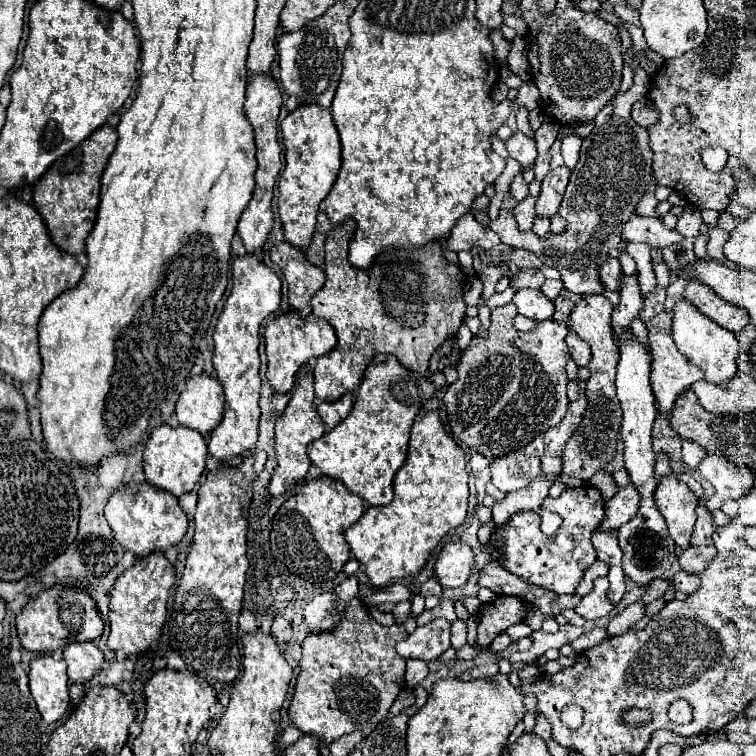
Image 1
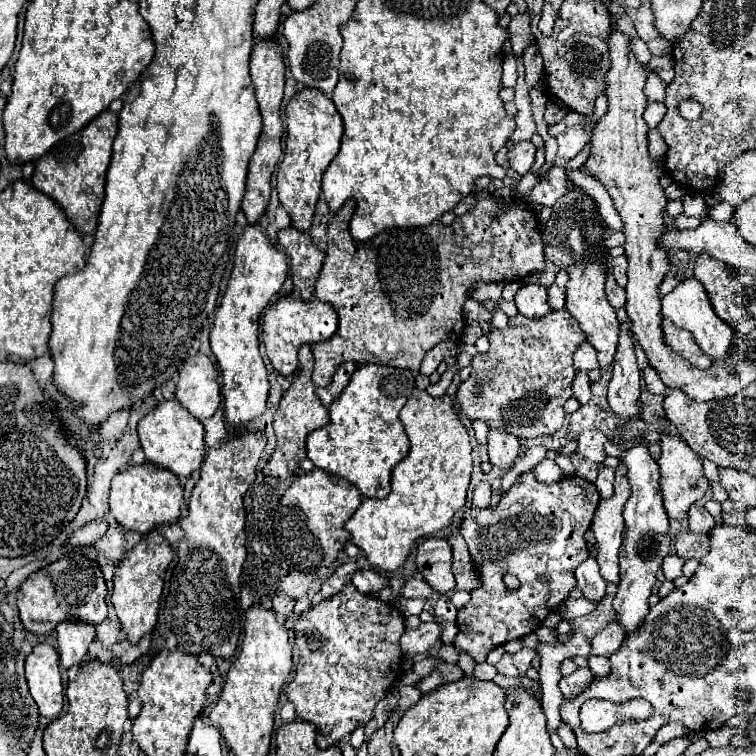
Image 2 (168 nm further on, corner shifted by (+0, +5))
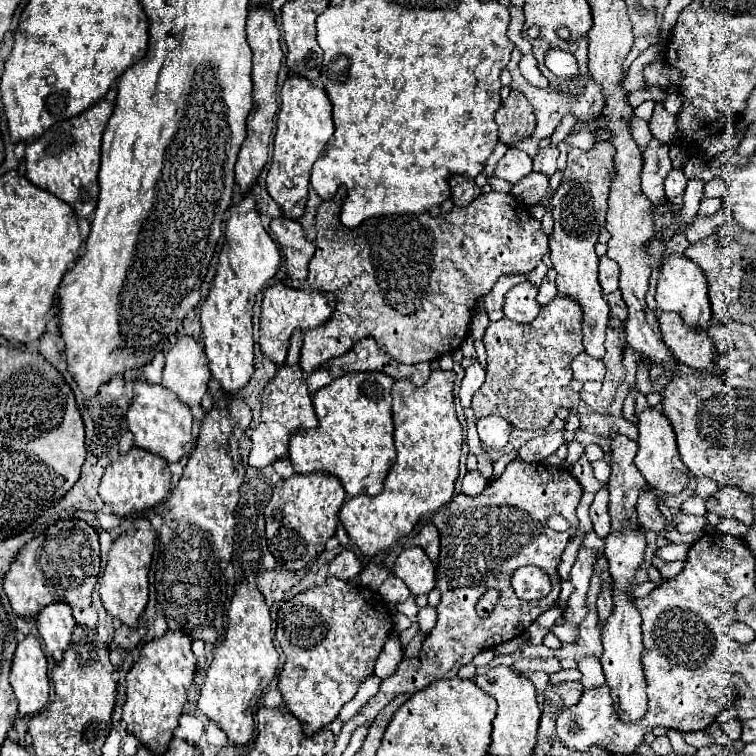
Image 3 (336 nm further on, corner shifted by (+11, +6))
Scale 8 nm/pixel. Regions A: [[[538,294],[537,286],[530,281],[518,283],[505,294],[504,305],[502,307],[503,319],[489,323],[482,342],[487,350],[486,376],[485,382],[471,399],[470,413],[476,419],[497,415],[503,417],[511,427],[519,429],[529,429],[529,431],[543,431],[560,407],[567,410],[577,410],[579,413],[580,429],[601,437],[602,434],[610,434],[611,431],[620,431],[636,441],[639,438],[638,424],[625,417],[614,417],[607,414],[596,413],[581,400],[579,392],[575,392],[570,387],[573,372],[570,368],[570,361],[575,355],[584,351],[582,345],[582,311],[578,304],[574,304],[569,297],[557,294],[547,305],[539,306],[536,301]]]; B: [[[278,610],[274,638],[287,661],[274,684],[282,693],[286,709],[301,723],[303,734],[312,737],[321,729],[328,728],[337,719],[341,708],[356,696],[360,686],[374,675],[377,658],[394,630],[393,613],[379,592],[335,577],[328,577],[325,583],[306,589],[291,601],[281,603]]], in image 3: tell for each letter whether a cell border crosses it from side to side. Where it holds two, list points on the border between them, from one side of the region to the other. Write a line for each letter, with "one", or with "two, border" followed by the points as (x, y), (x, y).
A: two, border (540, 306), (535, 318), (530, 322), (517, 322), (505, 317)
B: one

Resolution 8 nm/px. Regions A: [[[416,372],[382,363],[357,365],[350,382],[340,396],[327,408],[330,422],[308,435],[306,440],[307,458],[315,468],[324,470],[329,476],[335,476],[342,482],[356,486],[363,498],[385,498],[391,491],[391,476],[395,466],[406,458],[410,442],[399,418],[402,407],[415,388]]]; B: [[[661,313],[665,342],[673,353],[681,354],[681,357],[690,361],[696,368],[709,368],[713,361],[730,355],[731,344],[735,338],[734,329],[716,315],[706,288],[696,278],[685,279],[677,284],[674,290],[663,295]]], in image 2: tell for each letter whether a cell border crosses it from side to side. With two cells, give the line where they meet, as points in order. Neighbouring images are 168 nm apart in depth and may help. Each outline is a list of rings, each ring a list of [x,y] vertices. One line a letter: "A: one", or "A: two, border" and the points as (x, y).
A: one
B: two, border (663, 318), (667, 317), (680, 327), (686, 329), (695, 342), (713, 360)

